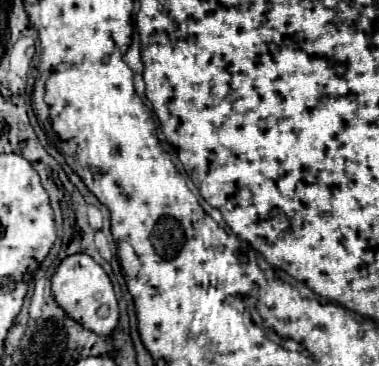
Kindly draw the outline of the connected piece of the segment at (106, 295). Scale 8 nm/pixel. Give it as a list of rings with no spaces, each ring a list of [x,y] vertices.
[[[74,254],[64,258],[56,268],[52,282],[54,282],[52,292],[56,304],[62,310],[70,306],[68,314],[72,314],[72,318],[76,318],[84,328],[96,334],[110,334],[118,326],[118,300],[112,282],[108,274],[102,270],[102,266],[96,264],[88,254]]]

